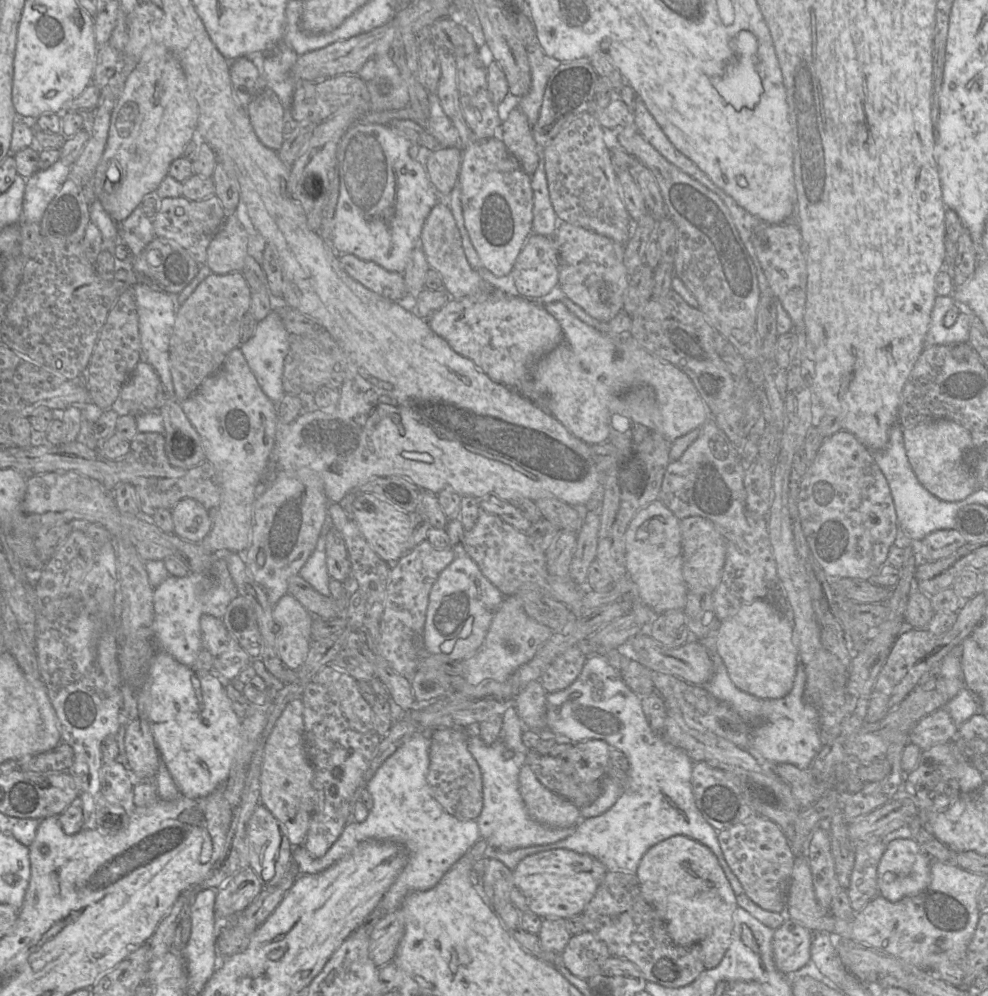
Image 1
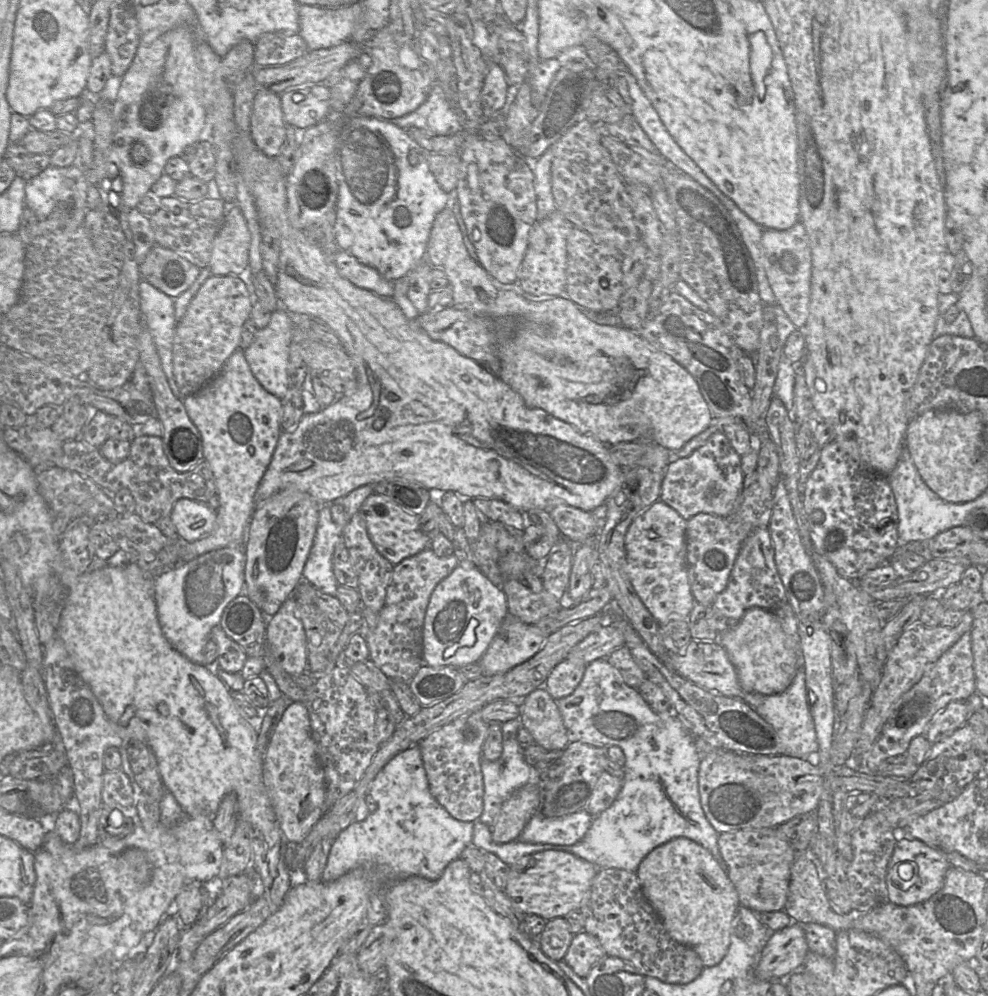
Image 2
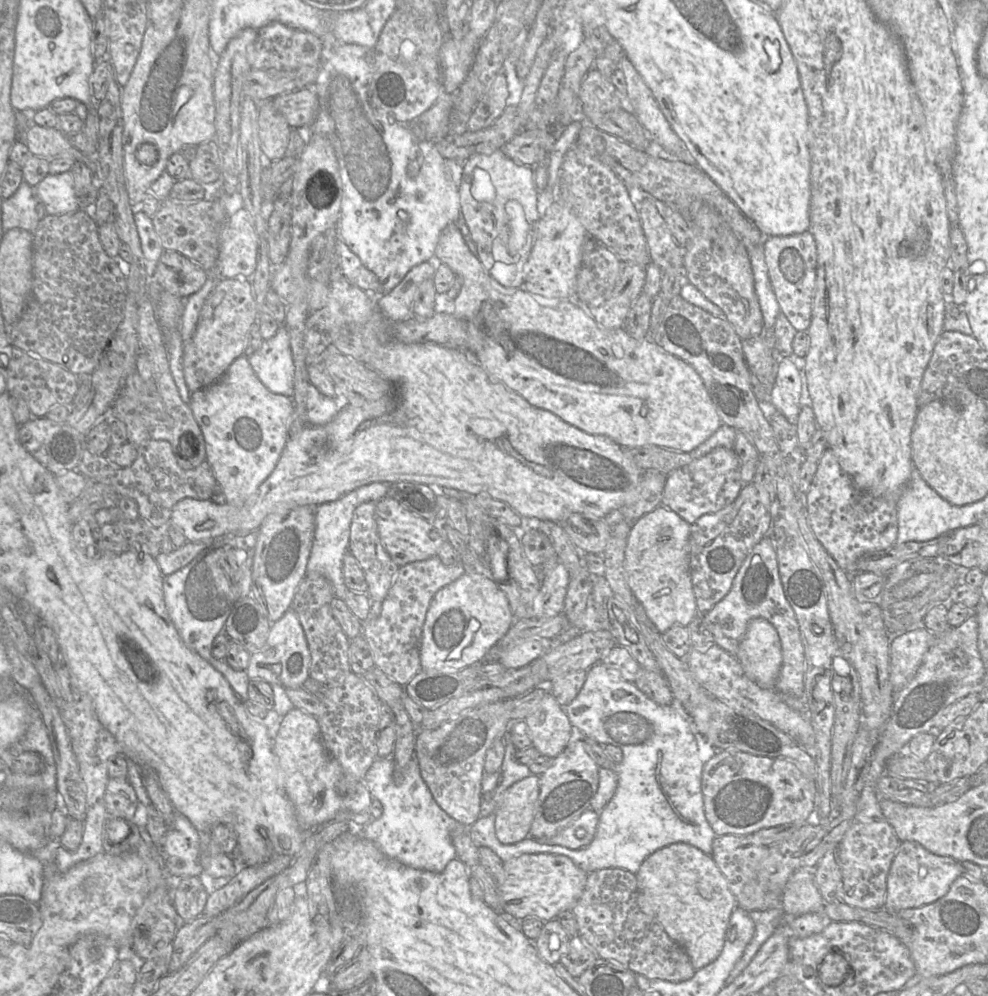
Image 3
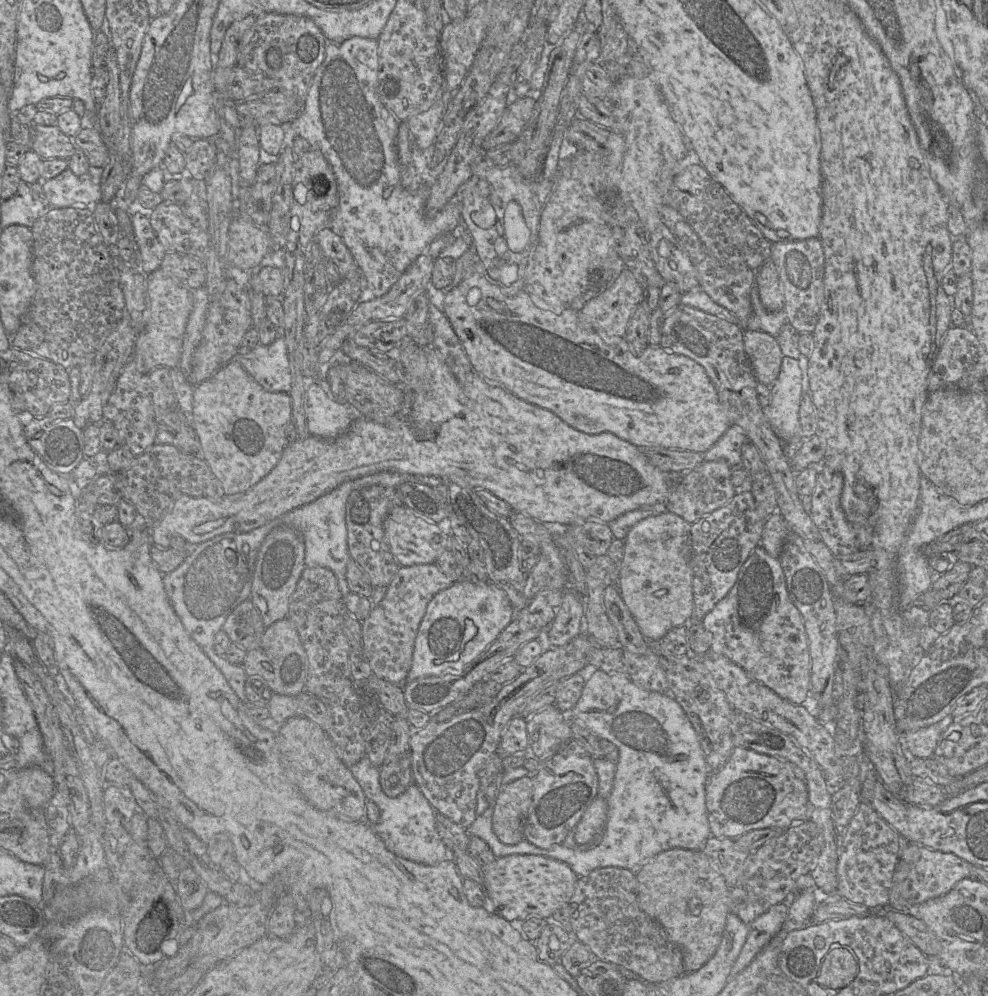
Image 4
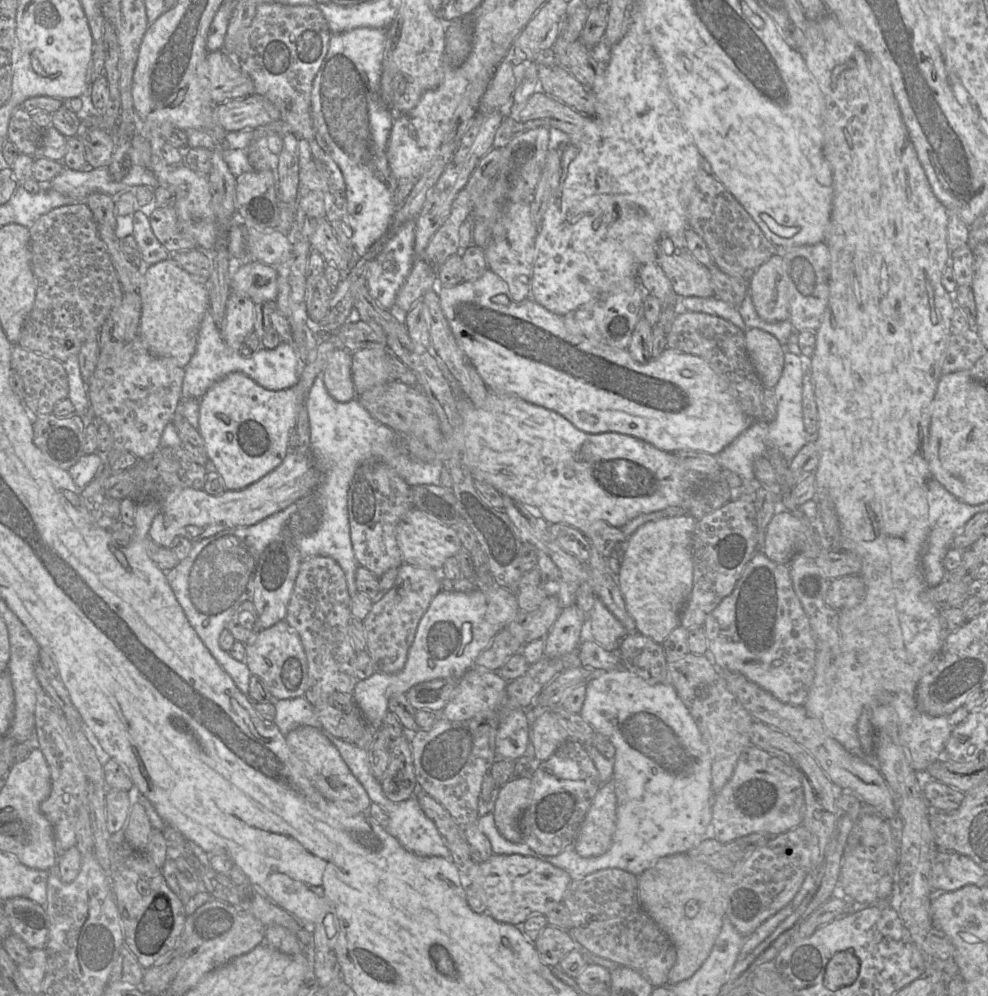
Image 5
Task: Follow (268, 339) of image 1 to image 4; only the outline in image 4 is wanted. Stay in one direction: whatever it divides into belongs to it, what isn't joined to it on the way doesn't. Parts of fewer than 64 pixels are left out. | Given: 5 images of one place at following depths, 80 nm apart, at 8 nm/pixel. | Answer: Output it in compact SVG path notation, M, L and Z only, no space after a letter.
M283 335L270 345L259 344L247 354L237 353L231 361L239 362L266 391L290 393L292 377Z

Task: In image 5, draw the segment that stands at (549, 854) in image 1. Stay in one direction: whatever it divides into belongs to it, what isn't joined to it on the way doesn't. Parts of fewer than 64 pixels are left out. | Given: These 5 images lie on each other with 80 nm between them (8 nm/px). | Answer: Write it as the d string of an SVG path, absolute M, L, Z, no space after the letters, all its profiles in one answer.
M494 854L485 862L476 863L467 875L466 885L476 889L495 920L517 925L531 915L546 915L562 903L572 879L569 873L538 858L520 854Z

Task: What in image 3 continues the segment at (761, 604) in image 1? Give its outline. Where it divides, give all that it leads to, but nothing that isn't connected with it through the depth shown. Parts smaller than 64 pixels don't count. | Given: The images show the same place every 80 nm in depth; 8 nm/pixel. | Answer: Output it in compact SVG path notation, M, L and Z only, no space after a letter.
M767 619L750 621L735 657L751 680L763 688L774 689L782 664L782 648L776 628Z

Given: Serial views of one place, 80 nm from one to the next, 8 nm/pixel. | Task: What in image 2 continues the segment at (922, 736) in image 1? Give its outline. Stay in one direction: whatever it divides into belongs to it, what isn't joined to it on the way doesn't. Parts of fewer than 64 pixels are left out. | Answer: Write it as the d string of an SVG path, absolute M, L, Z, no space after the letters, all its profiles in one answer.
M965 701L950 702L932 717L923 736L933 744L961 727L970 713L971 711Z

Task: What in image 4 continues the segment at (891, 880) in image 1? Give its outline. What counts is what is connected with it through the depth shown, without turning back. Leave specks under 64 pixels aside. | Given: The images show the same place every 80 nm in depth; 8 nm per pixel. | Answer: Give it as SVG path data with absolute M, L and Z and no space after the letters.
M904 843L892 878L887 907L908 911L915 905L947 894L962 879L971 877L972 865L955 854L931 850L920 844Z

